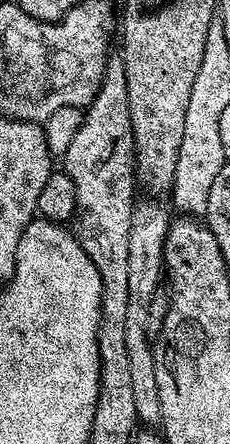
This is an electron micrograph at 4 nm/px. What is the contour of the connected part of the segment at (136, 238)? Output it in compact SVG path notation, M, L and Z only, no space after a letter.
M166 204L164 205L147 205L144 209L142 206L141 211L136 212L133 218L129 235L129 303L125 322L125 348L129 350L133 403L137 406L140 422L147 427L158 426L163 419L161 391L157 391L155 349L152 338L147 336L147 324L149 323L149 303L155 292L161 288L161 282L165 277L163 244L167 238L167 229L173 220L173 213Z

